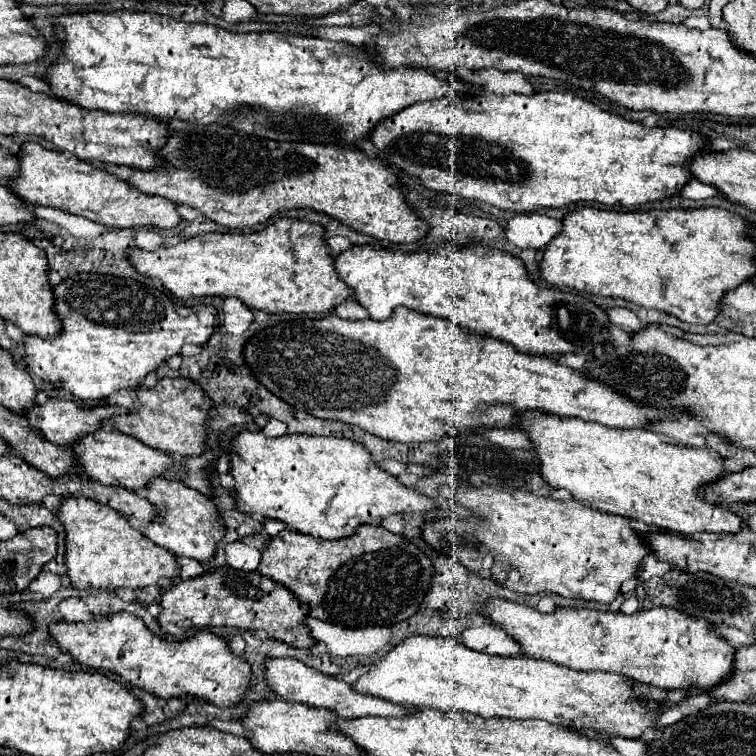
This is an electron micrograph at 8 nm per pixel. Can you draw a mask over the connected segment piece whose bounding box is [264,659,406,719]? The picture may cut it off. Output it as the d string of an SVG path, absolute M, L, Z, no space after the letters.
M266 659L264 661L264 675L266 675L266 683L270 687L270 691L286 701L296 701L296 703L306 703L312 707L322 707L328 711L336 711L340 719L354 719L354 717L400 717L406 713L406 707L400 707L396 703L378 699L378 697L368 697L368 695L360 695L356 691L350 689L348 683L338 681L332 675L324 675L308 665L304 665L302 661L296 659Z

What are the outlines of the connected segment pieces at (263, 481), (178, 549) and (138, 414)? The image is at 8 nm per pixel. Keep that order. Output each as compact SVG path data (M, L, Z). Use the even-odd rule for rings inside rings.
M242 429L230 441L230 459L228 473L234 477L232 499L234 509L246 515L260 515L268 519L282 521L288 529L312 535L316 539L342 539L350 537L362 523L380 523L380 519L394 513L408 511L430 511L434 501L408 489L396 481L390 473L378 469L368 451L350 439L336 437L310 437L310 435L282 435L276 439L266 437L260 431Z
M154 477L148 481L144 487L144 499L148 499L150 505L156 507L158 515L148 523L142 533L156 545L172 551L174 555L184 555L196 561L206 561L214 555L216 543L224 535L224 523L216 513L214 503L202 495L196 489L186 487L178 479L164 479L164 477Z
M182 377L158 379L154 387L136 389L136 397L140 405L104 423L172 457L200 455L204 451L204 421L208 419L208 409L212 401L204 395L204 391L194 381L188 381Z

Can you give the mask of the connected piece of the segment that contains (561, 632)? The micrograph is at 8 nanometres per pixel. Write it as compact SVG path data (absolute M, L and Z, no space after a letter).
M492 597L488 603L482 605L482 615L486 615L492 623L500 625L506 633L512 633L512 637L516 637L516 641L520 641L520 649L524 649L524 655L526 657L534 657L534 659L546 659L550 663L556 663L556 665L562 665L562 667L572 667L576 671L606 671L606 673L618 673L618 675L624 675L628 679L634 679L638 683L646 683L646 685L654 685L654 687L660 687L660 689L690 689L690 687L698 687L698 689L710 689L714 687L716 683L720 683L724 677L730 675L732 671L732 657L734 657L734 647L728 645L724 639L716 637L714 633L710 633L710 625L700 619L700 617L690 617L686 613L680 613L676 609L670 609L670 607L654 607L654 609L640 609L632 615L626 615L622 611L592 611L592 609L574 609L574 607L560 607L556 609L554 613L540 613L538 609L532 609L528 605L518 605L514 601L508 601L508 599L500 599L500 597Z

